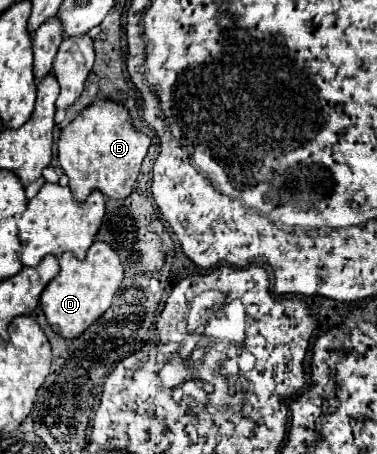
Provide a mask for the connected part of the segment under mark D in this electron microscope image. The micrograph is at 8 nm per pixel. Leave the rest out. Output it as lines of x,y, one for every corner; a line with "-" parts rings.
96,240
90,248
84,260
78,260
74,254
64,252
60,256
60,274
44,288
40,296
40,306
52,326
54,332
60,332
62,336
76,338
84,328
88,328
94,320
98,320
100,314
104,314
112,302
112,292
118,290
118,286
124,280
124,266
116,254
116,250
102,240

